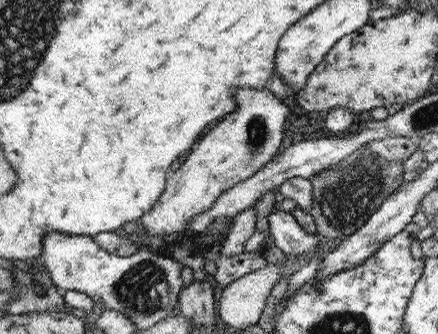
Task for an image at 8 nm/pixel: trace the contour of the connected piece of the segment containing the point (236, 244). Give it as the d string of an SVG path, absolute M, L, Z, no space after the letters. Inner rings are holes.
M246 208L235 216L229 232L221 243L222 256L234 257L244 251L246 241L254 235L256 214L256 209Z

